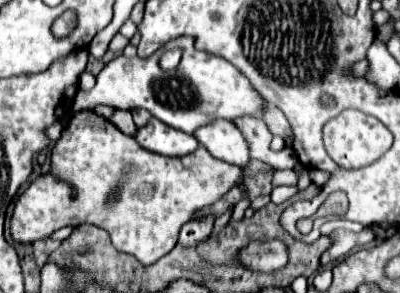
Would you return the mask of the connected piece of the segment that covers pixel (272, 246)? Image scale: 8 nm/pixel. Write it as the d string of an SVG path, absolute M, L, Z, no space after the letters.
M252 240L238 250L238 262L254 274L274 274L288 264L288 246L282 240Z

